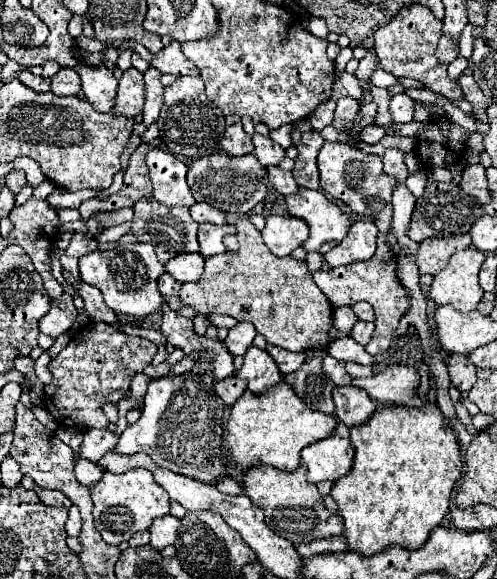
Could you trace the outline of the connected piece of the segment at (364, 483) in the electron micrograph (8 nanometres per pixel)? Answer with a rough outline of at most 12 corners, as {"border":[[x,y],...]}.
{"border":[[438,405],[350,429],[348,551],[420,549],[462,473]]}

